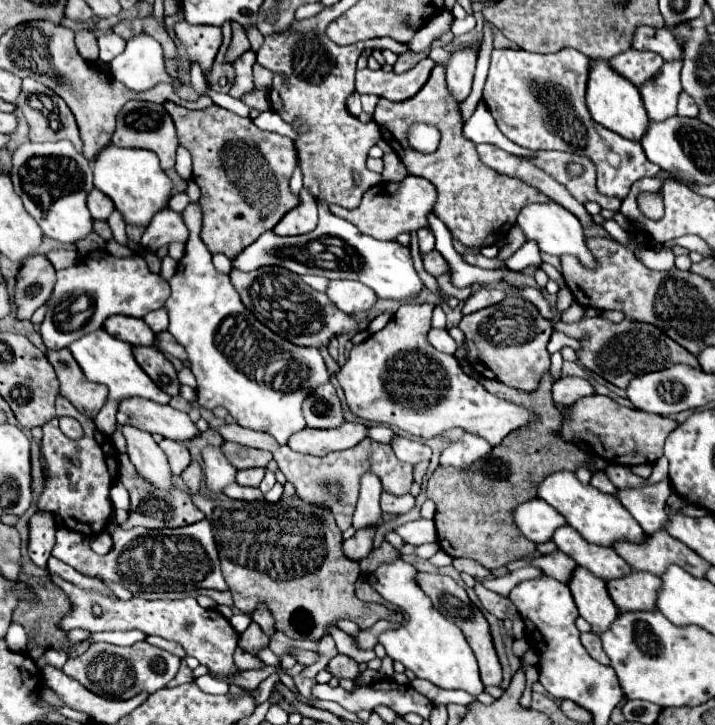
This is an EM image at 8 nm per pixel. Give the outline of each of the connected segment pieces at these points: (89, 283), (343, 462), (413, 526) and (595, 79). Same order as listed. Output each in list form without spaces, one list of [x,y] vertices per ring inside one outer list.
[[[103,255],[103,259],[83,259],[69,269],[57,271],[57,285],[39,333],[47,349],[63,349],[83,335],[101,329],[107,317],[127,315],[141,319],[147,311],[159,309],[167,297],[169,283],[159,275],[153,275],[139,255],[127,259],[113,255]]]
[[[223,425],[217,429],[225,441],[233,441],[233,443],[241,443],[247,447],[255,447],[255,449],[263,449],[269,451],[273,455],[273,459],[279,465],[279,471],[285,475],[285,479],[289,483],[293,483],[295,493],[303,499],[309,501],[309,505],[321,505],[327,507],[335,521],[337,527],[341,531],[347,531],[351,527],[351,519],[353,519],[353,511],[355,511],[355,503],[359,497],[359,479],[365,473],[377,473],[377,477],[381,477],[381,485],[383,491],[393,493],[393,495],[405,495],[411,491],[413,485],[413,465],[403,463],[395,457],[391,445],[383,445],[377,443],[373,439],[363,439],[359,445],[351,447],[349,451],[335,451],[329,453],[325,457],[313,457],[313,455],[303,455],[297,453],[293,449],[289,449],[287,445],[279,445],[271,435],[261,433],[261,431],[253,431],[253,429],[245,429],[241,425]]]
[[[419,519],[419,521],[405,523],[405,525],[397,527],[395,533],[399,533],[403,537],[403,541],[411,543],[411,545],[423,545],[423,543],[437,541],[435,521],[431,521],[431,519]]]
[[[593,61],[591,65],[589,83],[587,83],[587,107],[597,123],[637,143],[645,135],[645,125],[649,125],[649,117],[645,115],[645,105],[641,105],[639,89],[633,83],[629,83],[625,77],[617,75],[607,61]]]

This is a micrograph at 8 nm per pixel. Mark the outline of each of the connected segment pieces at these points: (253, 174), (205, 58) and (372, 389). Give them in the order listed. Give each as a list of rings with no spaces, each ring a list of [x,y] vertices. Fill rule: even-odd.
[[[165,101],[163,105],[175,121],[179,145],[185,147],[193,157],[193,181],[201,189],[199,205],[203,209],[201,239],[211,253],[223,253],[233,259],[237,253],[241,253],[241,249],[245,249],[245,245],[251,245],[257,241],[257,237],[261,237],[261,233],[273,229],[279,219],[299,203],[299,199],[289,191],[289,179],[297,165],[297,151],[293,141],[277,133],[261,131],[251,119],[243,119],[217,105],[203,111],[185,109],[173,101]],[[259,207],[269,207],[269,213],[263,215]]]
[[[187,21],[175,23],[175,33],[187,47],[187,59],[199,61],[207,71],[221,45],[221,29],[213,25],[189,25]]]
[[[405,303],[381,331],[353,345],[349,359],[337,373],[345,399],[361,419],[399,427],[415,437],[431,439],[453,427],[461,427],[495,447],[509,431],[527,425],[531,415],[527,409],[491,395],[459,367],[453,355],[439,353],[427,341],[433,307]]]

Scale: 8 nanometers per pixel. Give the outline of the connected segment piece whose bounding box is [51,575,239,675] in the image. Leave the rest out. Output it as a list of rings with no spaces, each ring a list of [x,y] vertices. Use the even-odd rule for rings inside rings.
[[[51,575],[53,583],[59,585],[71,599],[73,611],[65,615],[61,627],[65,631],[81,627],[87,631],[127,631],[127,629],[139,629],[145,635],[159,635],[163,639],[179,643],[187,655],[197,657],[201,665],[207,665],[211,673],[219,675],[231,675],[237,673],[233,665],[233,651],[235,641],[239,639],[239,633],[233,629],[229,619],[225,619],[217,609],[203,609],[195,599],[175,599],[175,601],[145,601],[139,597],[133,597],[129,601],[113,601],[109,597],[103,597],[95,591],[85,591],[75,587],[73,583],[63,581],[57,575]],[[93,603],[101,607],[101,615],[93,613]]]

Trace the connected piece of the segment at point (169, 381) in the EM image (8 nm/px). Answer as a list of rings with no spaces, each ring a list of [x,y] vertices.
[[[133,347],[133,355],[141,369],[155,381],[157,387],[161,387],[171,397],[179,395],[179,379],[173,363],[155,347]]]

